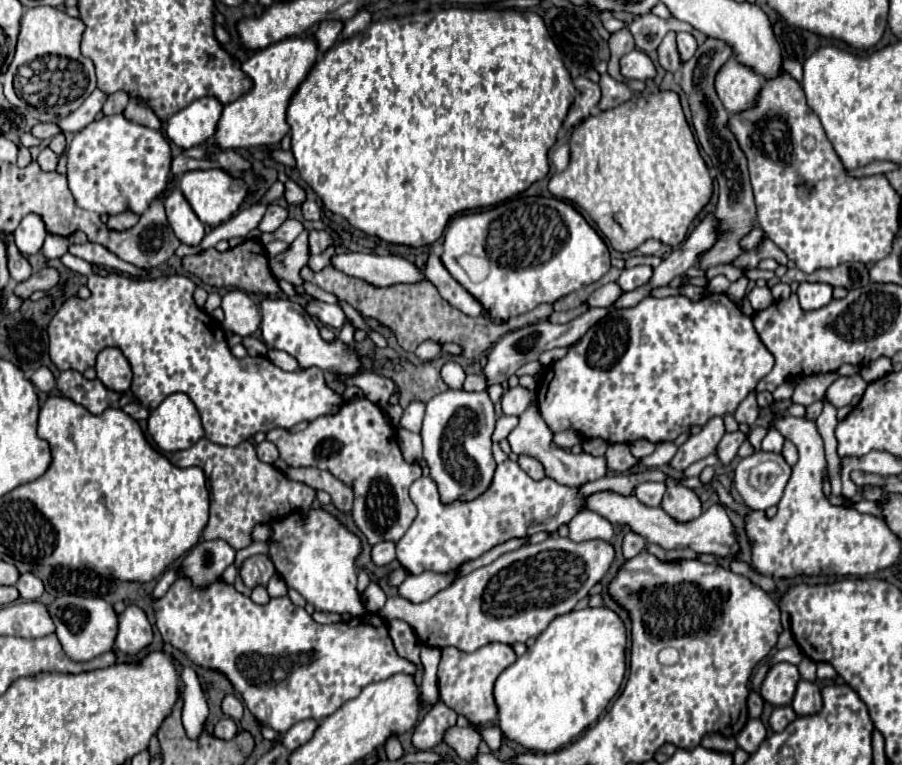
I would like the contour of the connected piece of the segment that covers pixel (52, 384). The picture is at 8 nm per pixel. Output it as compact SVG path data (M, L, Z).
M42 366L32 374L32 384L42 392L52 392L56 388L56 378L52 376L52 372L48 368Z

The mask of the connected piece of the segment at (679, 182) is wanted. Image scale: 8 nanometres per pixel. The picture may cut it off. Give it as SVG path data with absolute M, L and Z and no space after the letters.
M656 92L636 96L626 104L604 110L582 120L570 136L570 164L564 172L550 178L548 190L560 200L570 200L586 210L600 232L610 240L614 250L626 253L636 250L648 239L678 246L688 234L688 226L708 204L712 196L712 178L698 152L692 130L686 124L680 98L676 92Z

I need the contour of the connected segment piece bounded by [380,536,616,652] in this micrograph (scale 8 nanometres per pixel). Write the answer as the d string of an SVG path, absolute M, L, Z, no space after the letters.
M550 536L540 544L502 554L490 566L458 578L426 602L412 604L400 596L388 598L380 616L386 622L394 618L408 622L424 644L436 648L454 646L462 652L474 652L492 642L510 646L528 642L528 638L540 636L556 616L574 610L608 572L614 554L614 546L602 540L572 542L570 538Z

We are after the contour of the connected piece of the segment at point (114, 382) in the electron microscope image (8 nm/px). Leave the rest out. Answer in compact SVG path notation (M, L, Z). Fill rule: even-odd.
M106 348L98 354L96 374L106 388L118 394L132 394L132 370L118 348Z

